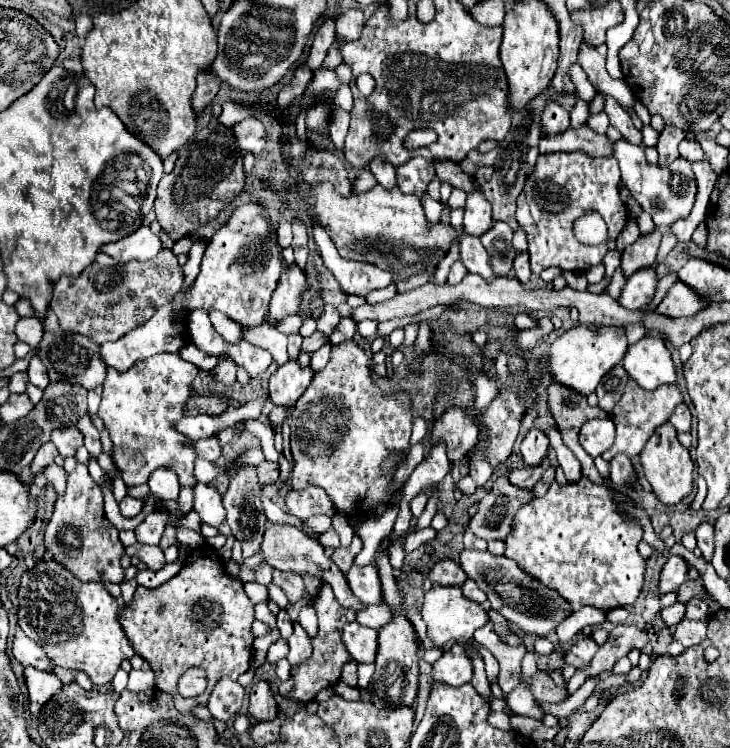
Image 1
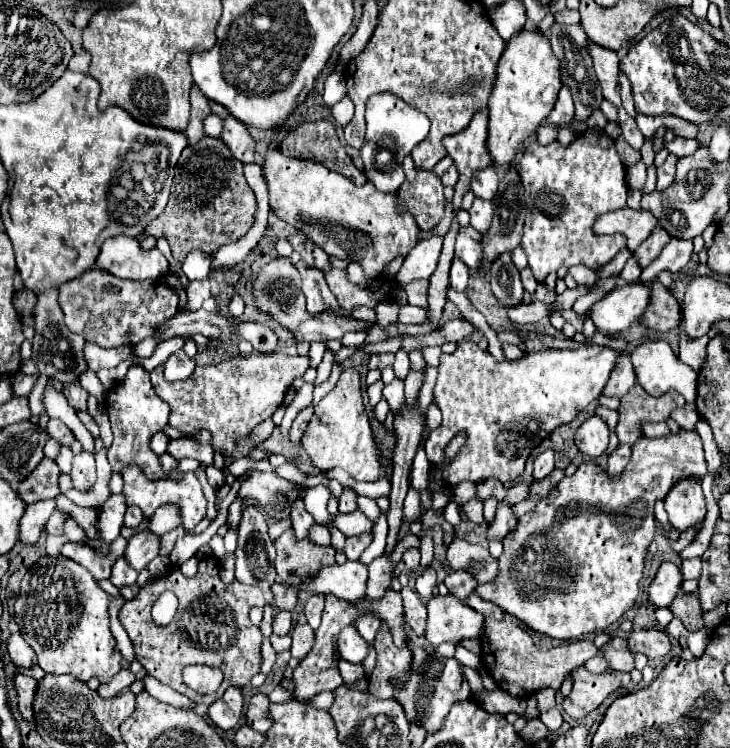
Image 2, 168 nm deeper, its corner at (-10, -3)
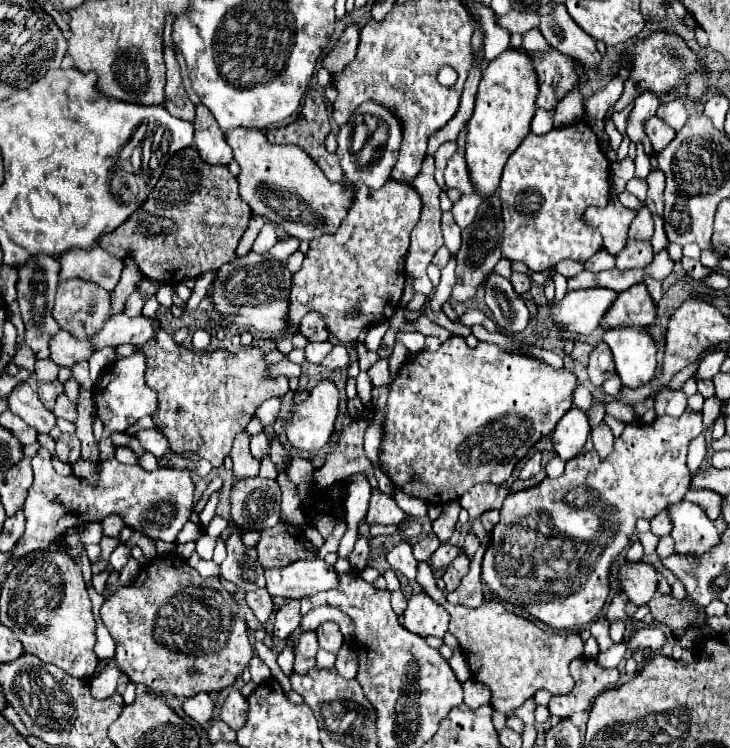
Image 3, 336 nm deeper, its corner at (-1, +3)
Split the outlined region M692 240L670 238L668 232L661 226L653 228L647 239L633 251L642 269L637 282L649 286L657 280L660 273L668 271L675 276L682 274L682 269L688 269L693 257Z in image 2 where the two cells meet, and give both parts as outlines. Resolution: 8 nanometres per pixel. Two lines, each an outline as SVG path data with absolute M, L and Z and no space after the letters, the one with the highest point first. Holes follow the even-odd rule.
M656 226L656 228L653 228L650 236L642 240L642 243L633 251L633 256L638 260L640 268L648 267L649 263L652 263L652 260L660 255L660 252L662 252L670 239L670 235L663 227Z
M671 238L668 244L664 247L660 255L649 263L648 267L642 269L637 282L645 286L649 286L657 280L660 273L668 271L675 276L682 274L682 269L688 269L690 259L693 257L693 242L692 240L680 240Z

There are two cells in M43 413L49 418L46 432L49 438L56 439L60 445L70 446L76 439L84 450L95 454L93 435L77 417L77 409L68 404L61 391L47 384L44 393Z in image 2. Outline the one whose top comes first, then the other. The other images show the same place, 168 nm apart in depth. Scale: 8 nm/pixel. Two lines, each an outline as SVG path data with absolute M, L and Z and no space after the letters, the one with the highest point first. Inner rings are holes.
M51 382L46 386L43 399L43 413L53 420L64 423L64 426L68 427L68 430L81 443L84 450L95 454L93 435L78 419L77 409L68 404L63 393L53 388Z
M53 418L48 420L46 425L46 432L49 438L56 439L60 445L70 446L75 440L74 435L68 430L68 427L64 426L64 423Z

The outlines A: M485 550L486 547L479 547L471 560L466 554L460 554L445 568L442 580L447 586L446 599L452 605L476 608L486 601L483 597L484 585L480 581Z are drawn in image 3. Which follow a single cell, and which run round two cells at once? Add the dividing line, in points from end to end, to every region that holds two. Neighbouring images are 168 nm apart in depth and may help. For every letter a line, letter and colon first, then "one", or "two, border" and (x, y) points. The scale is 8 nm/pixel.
A: two, border (470, 560), (468, 571), (458, 585), (448, 592)

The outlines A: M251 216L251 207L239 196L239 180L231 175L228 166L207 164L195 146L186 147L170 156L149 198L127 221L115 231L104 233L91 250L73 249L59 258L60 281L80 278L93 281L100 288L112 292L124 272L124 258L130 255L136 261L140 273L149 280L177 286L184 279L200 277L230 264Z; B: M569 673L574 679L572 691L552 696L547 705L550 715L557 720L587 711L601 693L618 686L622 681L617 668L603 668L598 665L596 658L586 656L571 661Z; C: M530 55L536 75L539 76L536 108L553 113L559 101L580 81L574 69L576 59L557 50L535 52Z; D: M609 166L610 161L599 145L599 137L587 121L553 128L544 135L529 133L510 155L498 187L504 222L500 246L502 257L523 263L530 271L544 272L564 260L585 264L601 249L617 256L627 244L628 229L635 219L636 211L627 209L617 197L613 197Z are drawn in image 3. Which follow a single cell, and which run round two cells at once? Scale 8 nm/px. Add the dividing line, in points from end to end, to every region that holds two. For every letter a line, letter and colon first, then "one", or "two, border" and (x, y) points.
A: two, border (97, 242), (100, 246), (123, 260)
B: one
C: one
D: two, border (612, 197), (602, 207), (590, 205), (581, 217), (598, 231), (604, 248)

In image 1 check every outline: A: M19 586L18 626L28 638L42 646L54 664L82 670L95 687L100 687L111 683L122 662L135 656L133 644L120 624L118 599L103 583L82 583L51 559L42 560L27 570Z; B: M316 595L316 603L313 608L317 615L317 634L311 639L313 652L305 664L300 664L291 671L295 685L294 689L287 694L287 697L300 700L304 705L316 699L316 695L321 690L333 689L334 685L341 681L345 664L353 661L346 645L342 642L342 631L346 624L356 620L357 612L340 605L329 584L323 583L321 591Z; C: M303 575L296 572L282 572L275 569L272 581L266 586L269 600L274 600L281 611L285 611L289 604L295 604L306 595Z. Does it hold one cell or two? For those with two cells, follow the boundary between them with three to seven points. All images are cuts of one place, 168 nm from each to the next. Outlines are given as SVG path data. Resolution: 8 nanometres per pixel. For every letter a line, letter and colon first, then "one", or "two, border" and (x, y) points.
A: one
B: one
C: two, border (271, 582), (275, 583), (282, 590), (289, 603)

